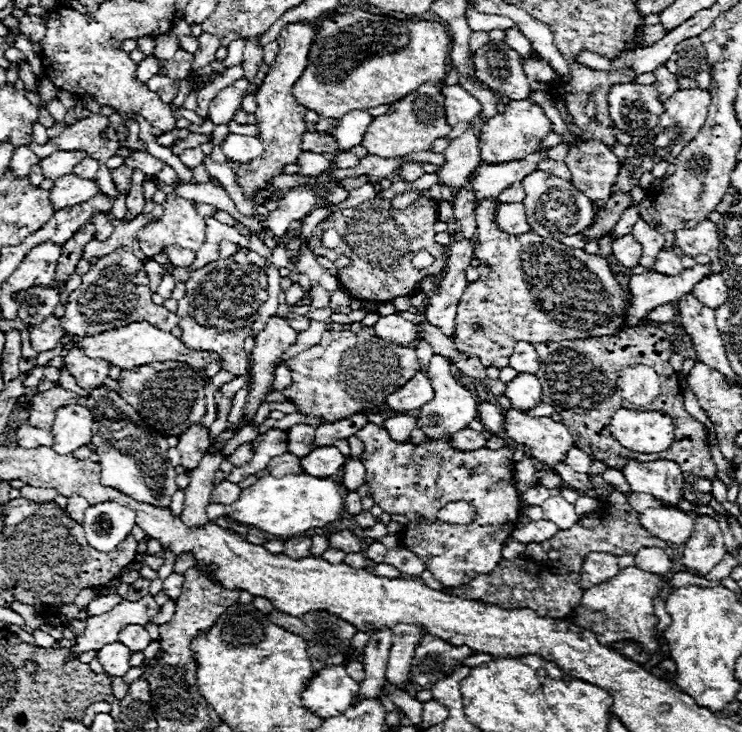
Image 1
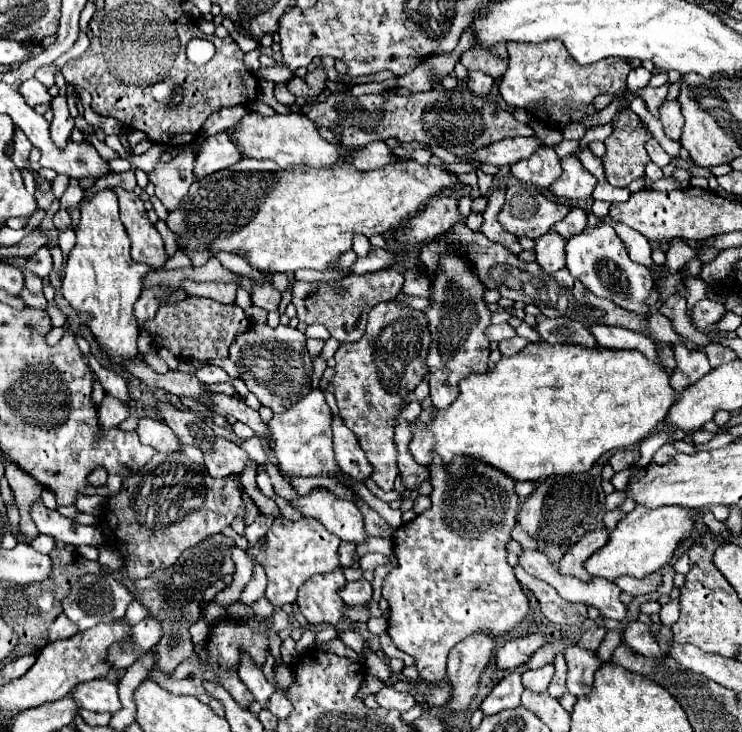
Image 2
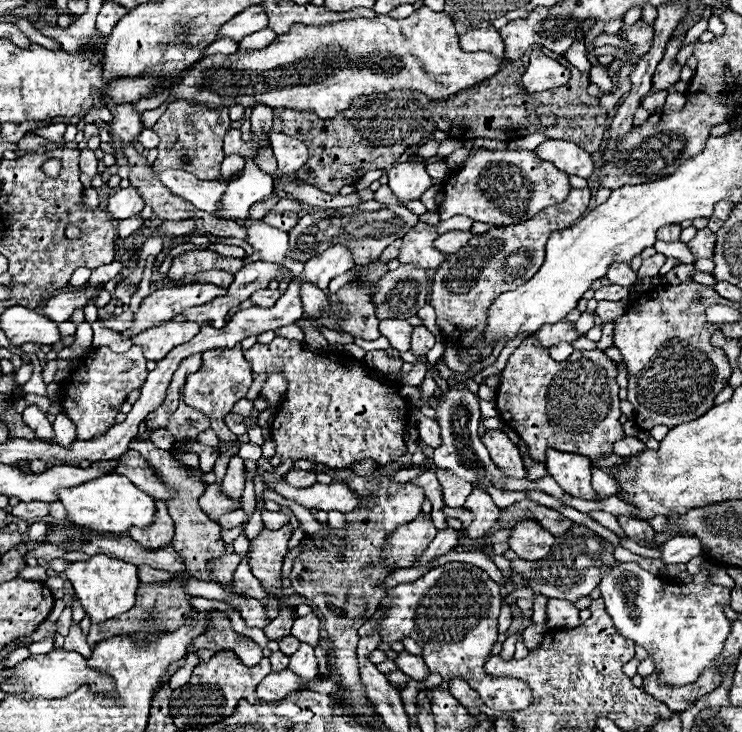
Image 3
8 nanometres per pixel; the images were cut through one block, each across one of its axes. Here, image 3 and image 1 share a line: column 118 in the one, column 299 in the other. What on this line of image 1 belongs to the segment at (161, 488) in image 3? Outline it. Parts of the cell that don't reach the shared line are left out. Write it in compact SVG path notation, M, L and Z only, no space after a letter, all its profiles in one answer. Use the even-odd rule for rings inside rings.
M286 452L284 456L276 456L274 460L270 460L268 472L272 476L284 476L284 474L302 474L304 470L300 468L300 458Z

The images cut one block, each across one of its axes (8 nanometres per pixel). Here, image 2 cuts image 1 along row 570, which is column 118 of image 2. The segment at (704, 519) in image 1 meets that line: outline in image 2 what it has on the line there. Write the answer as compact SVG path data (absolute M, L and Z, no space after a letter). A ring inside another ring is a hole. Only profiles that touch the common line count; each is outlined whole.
M96 678L90 682L78 684L70 692L70 698L74 698L80 708L92 710L92 712L114 714L122 706L118 698L118 686L108 678Z

